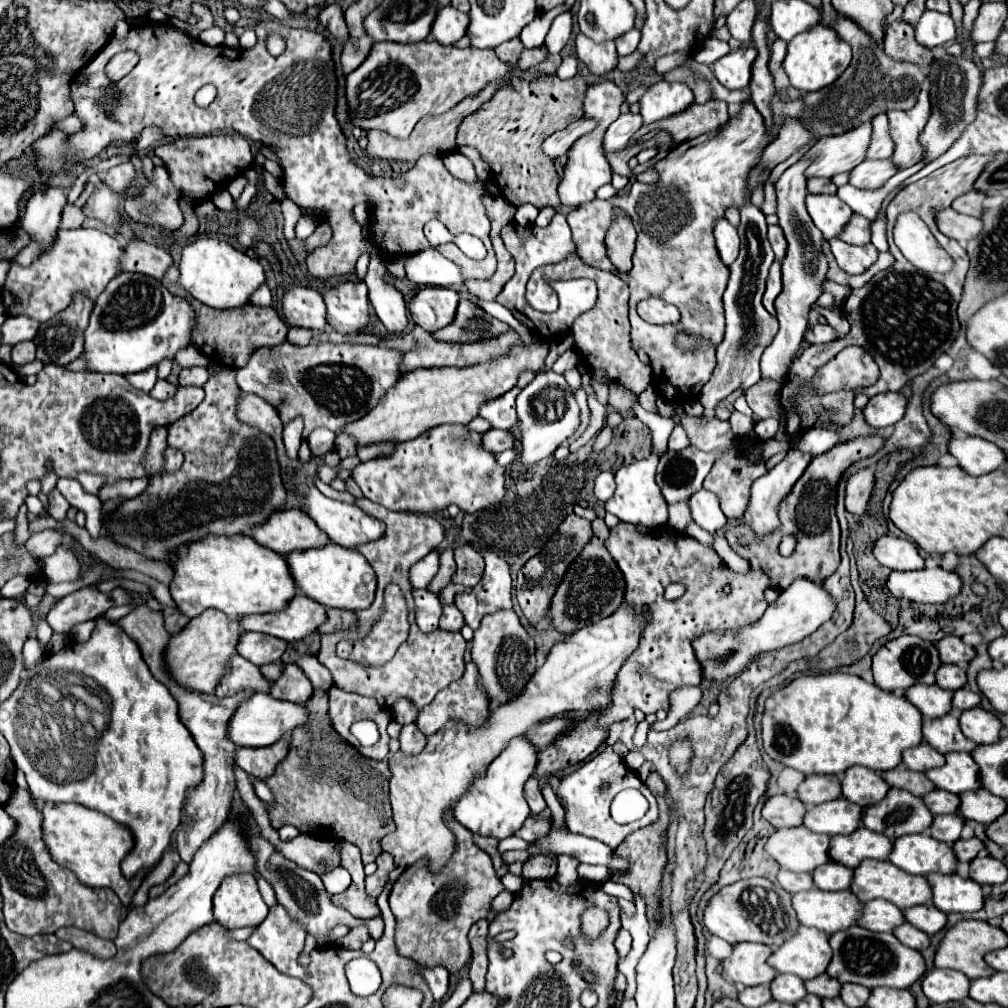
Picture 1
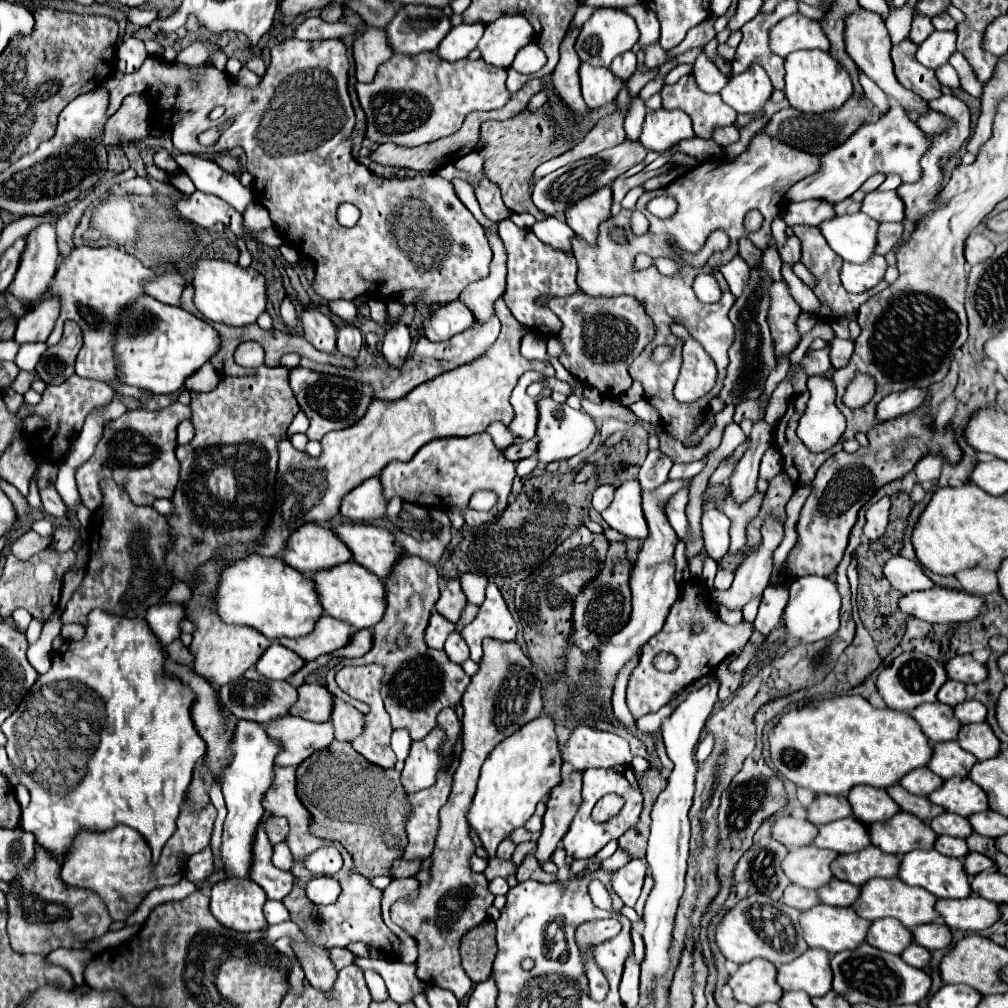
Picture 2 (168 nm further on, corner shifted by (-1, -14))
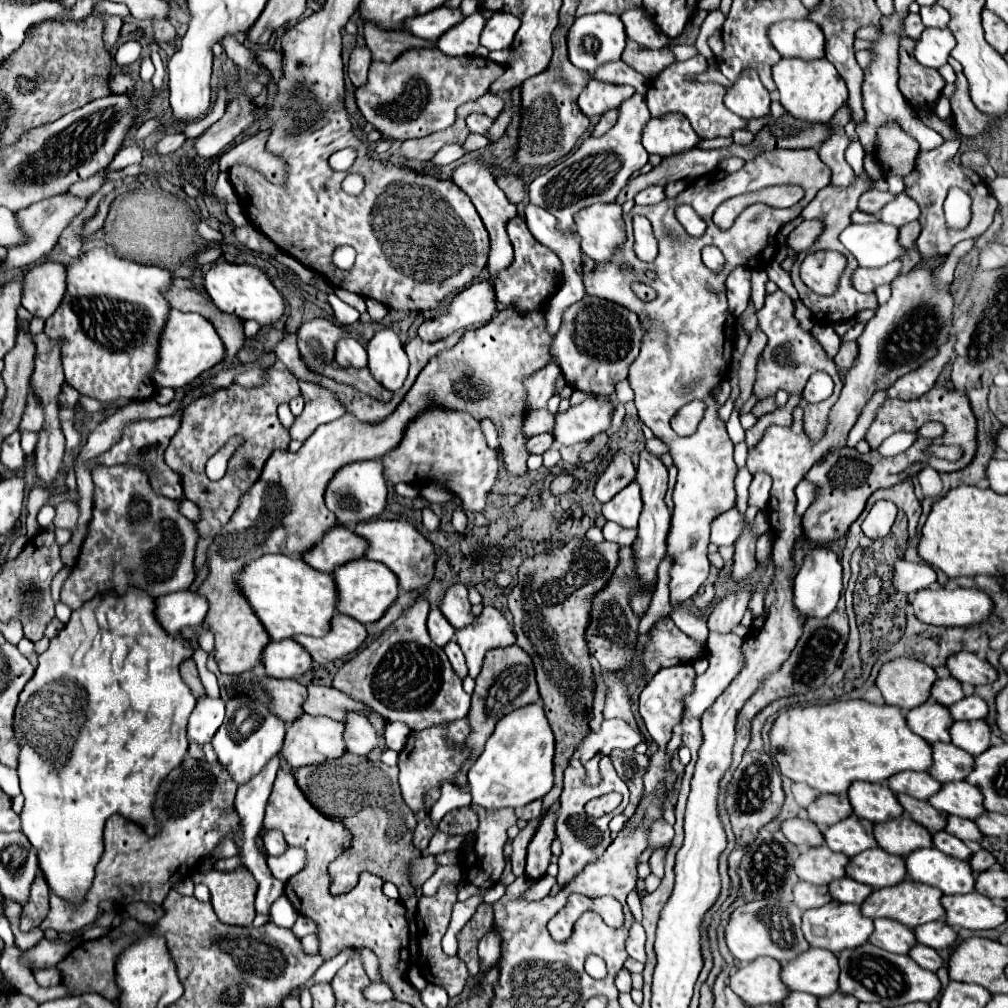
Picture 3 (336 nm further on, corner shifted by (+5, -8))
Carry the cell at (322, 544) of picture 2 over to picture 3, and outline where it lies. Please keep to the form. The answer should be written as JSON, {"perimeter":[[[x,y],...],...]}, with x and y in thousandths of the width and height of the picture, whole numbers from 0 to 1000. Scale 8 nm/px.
{"perimeter":[[[330,522],[320,536],[301,550],[301,556],[316,567],[330,567],[334,562],[342,558],[354,556],[362,552],[362,536],[342,522]]]}

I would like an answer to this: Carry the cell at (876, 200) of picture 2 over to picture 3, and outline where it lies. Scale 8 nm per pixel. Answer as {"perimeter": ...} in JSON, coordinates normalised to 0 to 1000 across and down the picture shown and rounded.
{"perimeter":[[[898,190],[890,192],[890,196],[888,196],[886,200],[882,200],[882,202],[874,208],[874,212],[872,212],[872,216],[874,216],[876,220],[886,222],[886,224],[890,224],[890,226],[894,226],[894,224],[898,224],[898,222],[910,218],[912,214],[914,214],[914,206],[912,206],[910,200],[906,200],[906,196],[902,196]]]}

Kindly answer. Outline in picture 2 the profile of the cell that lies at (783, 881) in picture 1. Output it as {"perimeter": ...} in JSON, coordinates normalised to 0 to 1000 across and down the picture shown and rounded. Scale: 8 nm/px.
{"perimeter":[[[785,877],[779,887],[777,887],[777,895],[781,899],[787,899],[791,903],[803,903],[807,899],[813,897],[813,889],[811,889],[811,883],[803,883],[803,881],[795,881],[791,877]]]}

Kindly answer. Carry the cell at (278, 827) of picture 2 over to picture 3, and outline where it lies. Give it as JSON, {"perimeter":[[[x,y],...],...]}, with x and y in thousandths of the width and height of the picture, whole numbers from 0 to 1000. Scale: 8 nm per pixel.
{"perimeter":[[[265,823],[263,841],[267,849],[279,849],[285,843],[285,837],[281,835],[281,827],[277,823]]]}

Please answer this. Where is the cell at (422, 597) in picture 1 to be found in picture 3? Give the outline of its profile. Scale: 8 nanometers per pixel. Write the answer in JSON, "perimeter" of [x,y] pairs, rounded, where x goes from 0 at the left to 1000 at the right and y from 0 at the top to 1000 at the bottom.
{"perimeter":[[[428,603],[426,615],[424,615],[424,623],[426,623],[428,635],[430,635],[434,641],[441,641],[441,639],[447,637],[449,631],[451,631],[451,623],[443,617],[443,613],[438,609],[436,603]]]}

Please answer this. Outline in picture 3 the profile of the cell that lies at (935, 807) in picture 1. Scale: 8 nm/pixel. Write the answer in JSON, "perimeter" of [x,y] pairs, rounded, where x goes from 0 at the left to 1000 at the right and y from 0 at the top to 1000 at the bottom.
{"perimeter":[[[941,810],[938,825],[941,825],[941,827],[949,829],[951,833],[955,833],[965,846],[972,843],[972,835],[975,833],[975,827],[973,827],[973,823],[969,821],[969,817],[965,813]]]}

